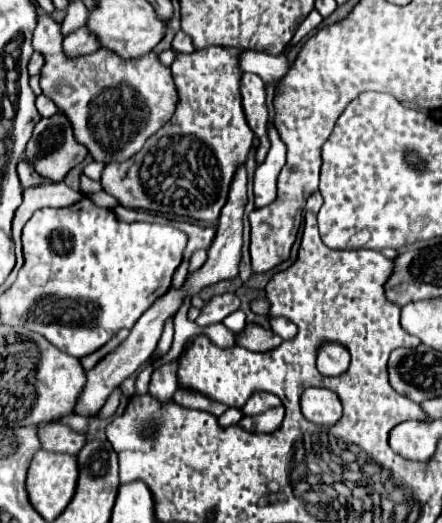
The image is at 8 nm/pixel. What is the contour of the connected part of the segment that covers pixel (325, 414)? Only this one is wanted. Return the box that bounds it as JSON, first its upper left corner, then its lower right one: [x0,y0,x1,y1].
[301,387,343,425]

